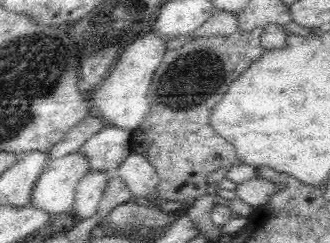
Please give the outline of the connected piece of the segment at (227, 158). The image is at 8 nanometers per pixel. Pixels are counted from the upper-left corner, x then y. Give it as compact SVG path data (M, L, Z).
M262 27L253 28L248 32L239 29L228 36L203 36L186 42L181 47L167 50L159 67L155 69L149 91L150 110L146 118L132 131L131 149L143 154L147 161L155 166L160 180L156 187L155 196L167 202L179 201L185 203L184 210L192 205L198 197L207 193L207 173L217 171L221 167L229 167L237 161L235 146L232 146L219 136L209 122L213 107L221 101L229 86L253 63L263 55L261 45Z

